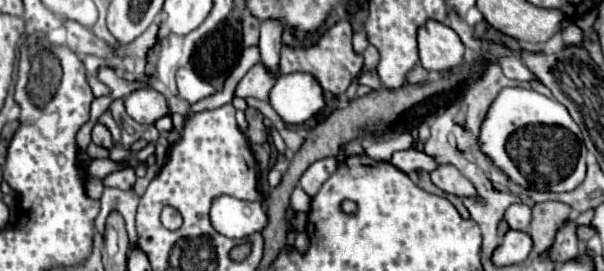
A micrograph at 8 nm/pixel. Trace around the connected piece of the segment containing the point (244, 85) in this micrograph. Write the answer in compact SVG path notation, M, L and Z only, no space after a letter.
M255 64L239 82L237 90L235 90L235 96L241 96L241 98L247 98L247 96L253 96L253 98L259 98L259 100L267 100L267 94L271 90L271 86L275 84L275 78L271 78L265 70L263 70L263 64Z

